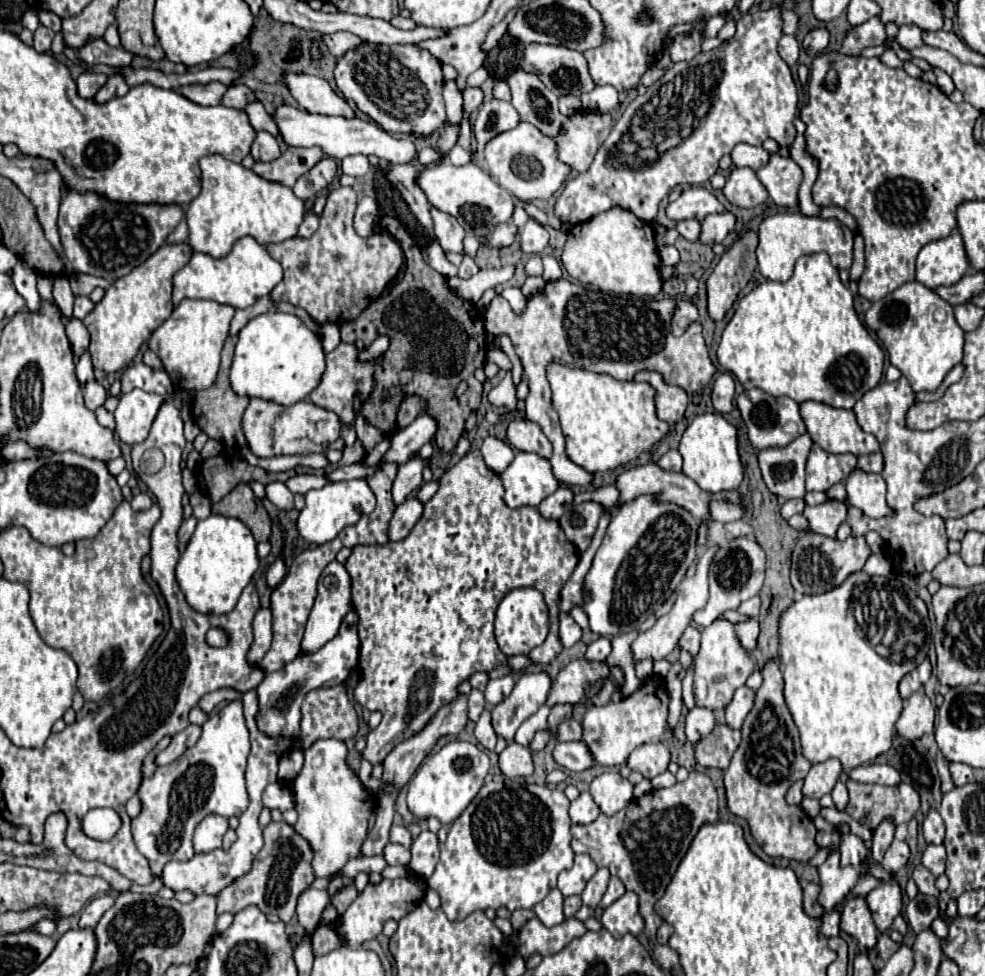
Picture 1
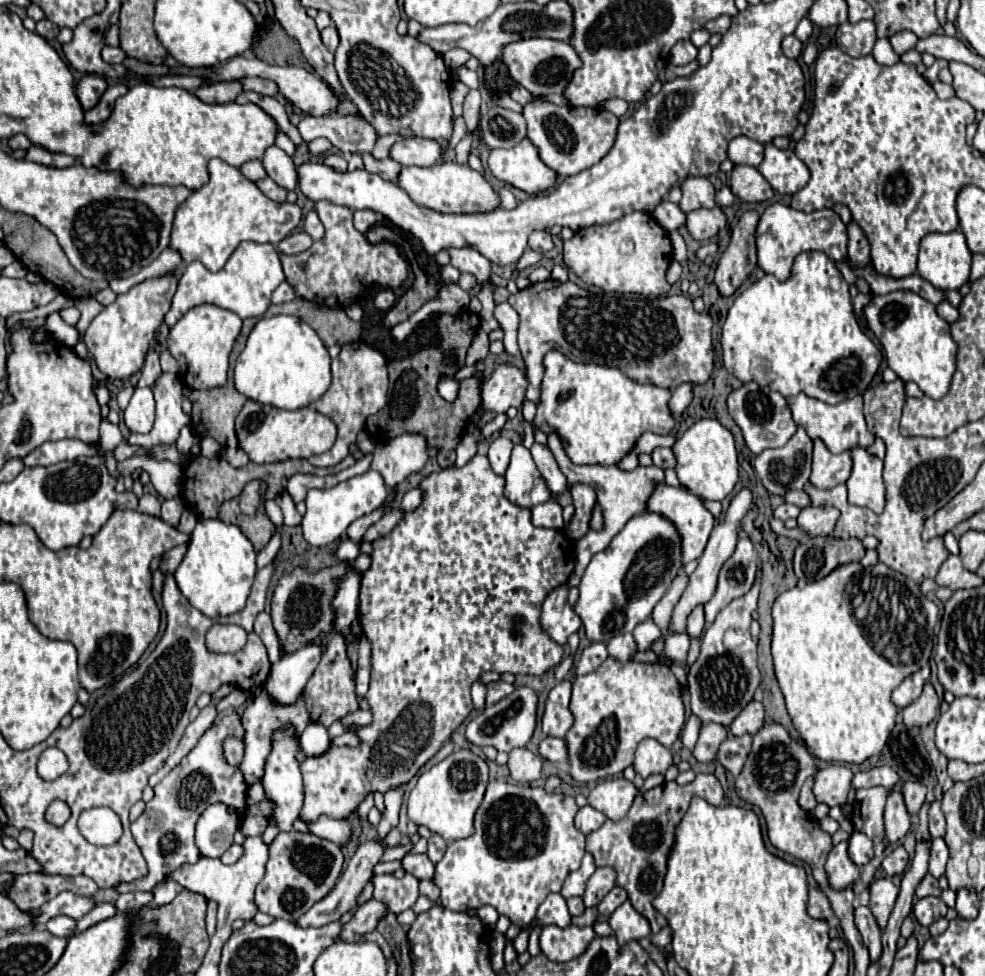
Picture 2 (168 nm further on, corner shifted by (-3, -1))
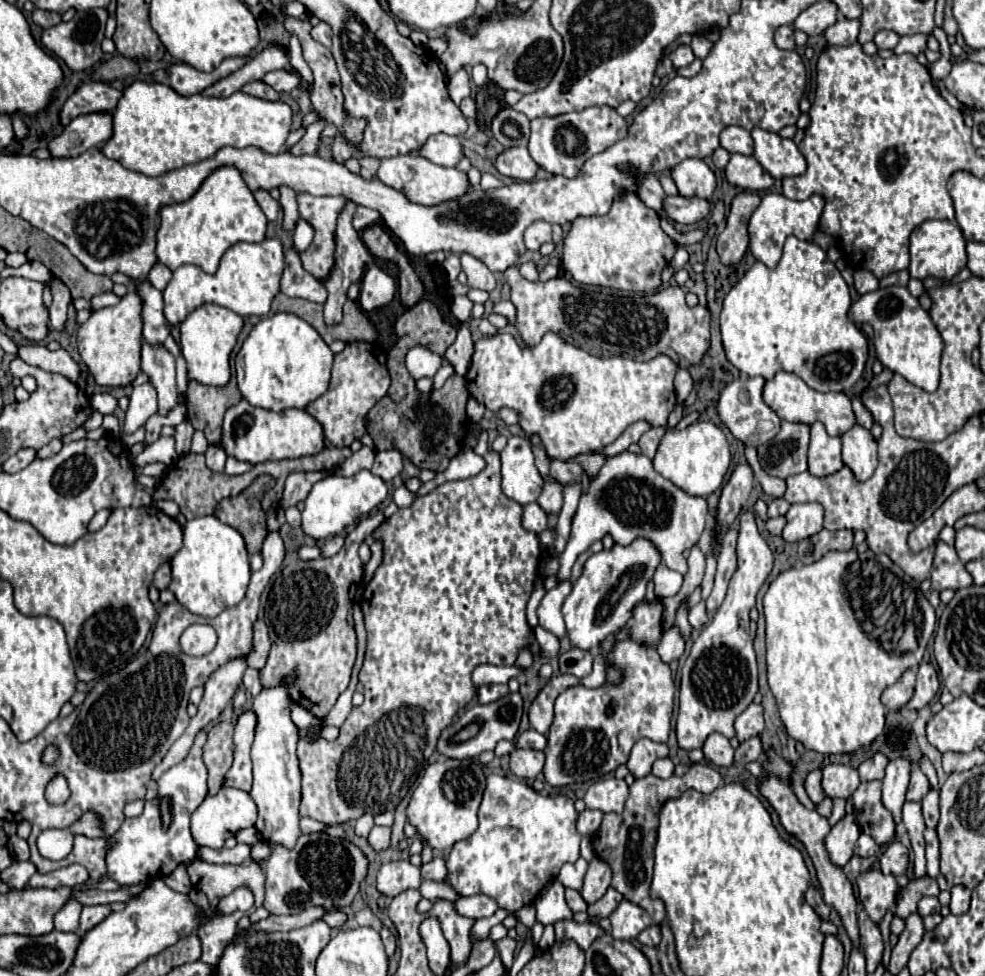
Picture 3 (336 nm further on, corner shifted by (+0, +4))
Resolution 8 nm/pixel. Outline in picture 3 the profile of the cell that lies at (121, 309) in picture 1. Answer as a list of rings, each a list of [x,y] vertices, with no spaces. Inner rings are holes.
[[[130,287],[118,305],[92,311],[88,321],[80,327],[78,351],[98,385],[122,387],[136,379],[140,373],[142,325],[142,297],[134,287]]]

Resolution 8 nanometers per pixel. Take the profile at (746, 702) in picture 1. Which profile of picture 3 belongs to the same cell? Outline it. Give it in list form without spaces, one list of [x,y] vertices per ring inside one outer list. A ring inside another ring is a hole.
[[[750,703],[738,717],[736,717],[736,737],[738,741],[750,739],[754,735],[760,735],[764,729],[764,715],[762,715],[762,705]]]

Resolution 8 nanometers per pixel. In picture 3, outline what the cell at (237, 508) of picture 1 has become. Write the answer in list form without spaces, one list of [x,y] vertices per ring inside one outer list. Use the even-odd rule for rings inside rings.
[[[256,477],[250,487],[246,487],[240,495],[222,499],[216,507],[216,517],[230,527],[236,527],[244,535],[248,553],[254,555],[262,549],[262,543],[268,535],[266,531],[266,511],[262,509],[262,495],[268,489],[270,477]]]

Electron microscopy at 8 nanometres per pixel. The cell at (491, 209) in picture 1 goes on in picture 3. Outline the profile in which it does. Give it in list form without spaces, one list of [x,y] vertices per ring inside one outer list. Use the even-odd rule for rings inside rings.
[[[396,155],[390,159],[382,159],[376,177],[384,185],[404,193],[412,203],[420,203],[420,205],[438,205],[444,201],[458,199],[470,191],[470,181],[464,171],[458,171],[454,167],[434,165],[432,161],[418,155]]]

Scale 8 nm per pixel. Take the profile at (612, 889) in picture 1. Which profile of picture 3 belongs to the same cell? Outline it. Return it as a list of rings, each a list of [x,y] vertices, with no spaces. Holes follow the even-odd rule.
[[[610,887],[610,889],[604,893],[604,897],[600,897],[596,903],[588,905],[588,915],[590,915],[590,917],[608,917],[608,915],[618,907],[618,903],[620,903],[622,899],[624,899],[624,897],[622,897],[614,887]]]

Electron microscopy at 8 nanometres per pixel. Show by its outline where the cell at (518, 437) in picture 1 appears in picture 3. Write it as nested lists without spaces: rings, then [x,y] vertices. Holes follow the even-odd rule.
[[[546,481],[542,495],[538,497],[538,503],[548,513],[560,513],[560,509],[562,509],[562,487],[560,487],[560,483]]]

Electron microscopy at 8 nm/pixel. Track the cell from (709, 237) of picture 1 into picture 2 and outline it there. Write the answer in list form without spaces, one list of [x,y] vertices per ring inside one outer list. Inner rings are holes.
[[[699,208],[695,212],[687,212],[685,226],[695,240],[709,240],[727,226],[727,220],[721,208]]]

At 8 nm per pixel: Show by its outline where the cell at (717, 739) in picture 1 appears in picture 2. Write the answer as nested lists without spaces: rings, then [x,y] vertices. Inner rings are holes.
[[[745,734],[741,738],[737,736],[729,736],[721,748],[719,748],[719,762],[733,774],[739,776],[739,772],[743,770],[743,764],[747,760],[751,752],[751,736]]]

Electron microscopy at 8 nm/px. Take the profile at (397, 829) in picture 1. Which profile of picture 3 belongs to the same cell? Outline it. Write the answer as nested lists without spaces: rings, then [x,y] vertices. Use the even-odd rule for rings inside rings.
[[[374,827],[368,835],[368,843],[376,851],[384,851],[390,845],[390,827]]]

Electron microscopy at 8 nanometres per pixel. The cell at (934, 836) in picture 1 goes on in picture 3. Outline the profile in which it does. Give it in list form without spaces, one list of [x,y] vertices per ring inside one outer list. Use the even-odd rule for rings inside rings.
[[[932,789],[924,799],[922,799],[922,813],[924,813],[924,821],[926,827],[936,827],[938,825],[938,789]]]

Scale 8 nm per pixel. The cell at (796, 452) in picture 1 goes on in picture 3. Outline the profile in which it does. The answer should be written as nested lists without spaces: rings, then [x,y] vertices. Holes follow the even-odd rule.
[[[782,421],[780,433],[758,447],[758,461],[762,469],[768,475],[780,479],[804,473],[808,469],[806,465],[808,435],[810,435],[808,425]]]

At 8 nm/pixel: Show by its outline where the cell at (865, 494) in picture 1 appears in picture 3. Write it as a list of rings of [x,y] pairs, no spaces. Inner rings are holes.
[[[856,425],[856,427],[852,427],[850,431],[846,431],[842,435],[842,461],[844,461],[846,467],[850,467],[850,471],[856,477],[856,481],[866,481],[874,473],[874,469],[878,465],[878,445],[872,439],[870,431],[866,431],[864,427]]]

